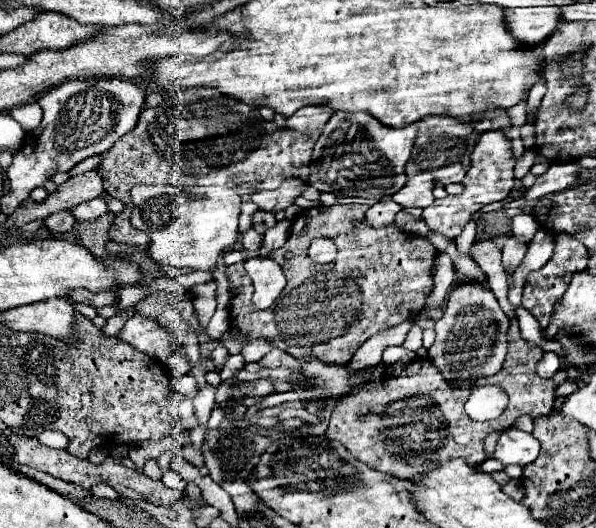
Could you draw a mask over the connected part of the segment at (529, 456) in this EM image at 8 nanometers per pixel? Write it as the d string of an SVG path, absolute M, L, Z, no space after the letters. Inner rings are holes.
M508 428L496 446L496 460L500 460L504 466L508 464L518 464L518 466L528 466L538 458L540 452L540 442L518 428Z

